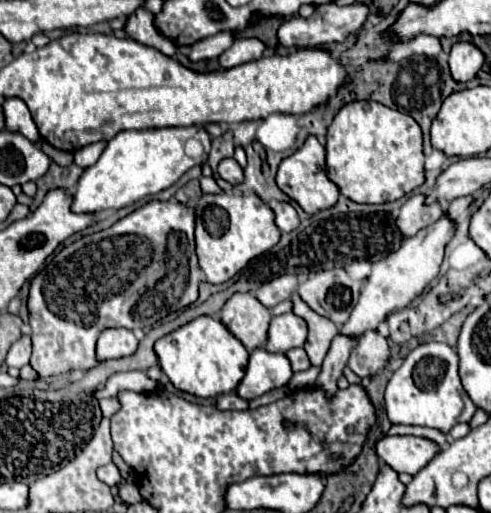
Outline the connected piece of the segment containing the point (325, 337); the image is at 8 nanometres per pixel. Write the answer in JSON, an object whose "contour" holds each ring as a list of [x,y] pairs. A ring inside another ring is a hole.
{"contour":[[[294,292],[290,300],[292,300],[292,312],[304,318],[308,324],[308,340],[304,344],[304,350],[310,356],[312,366],[320,366],[330,348],[330,342],[334,340],[334,334],[338,334],[338,328],[328,318],[322,318],[314,310],[310,310],[310,306],[302,302],[298,292]]]}

